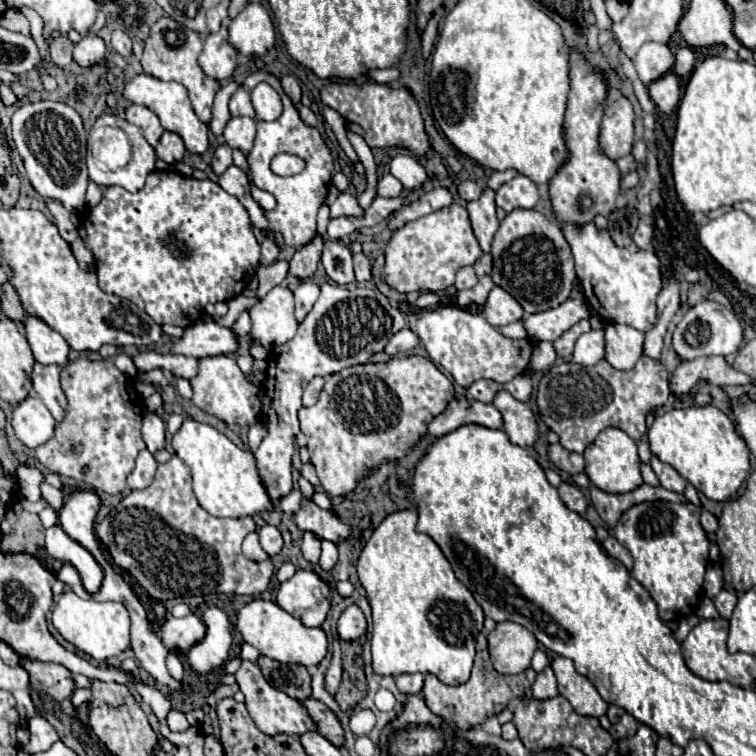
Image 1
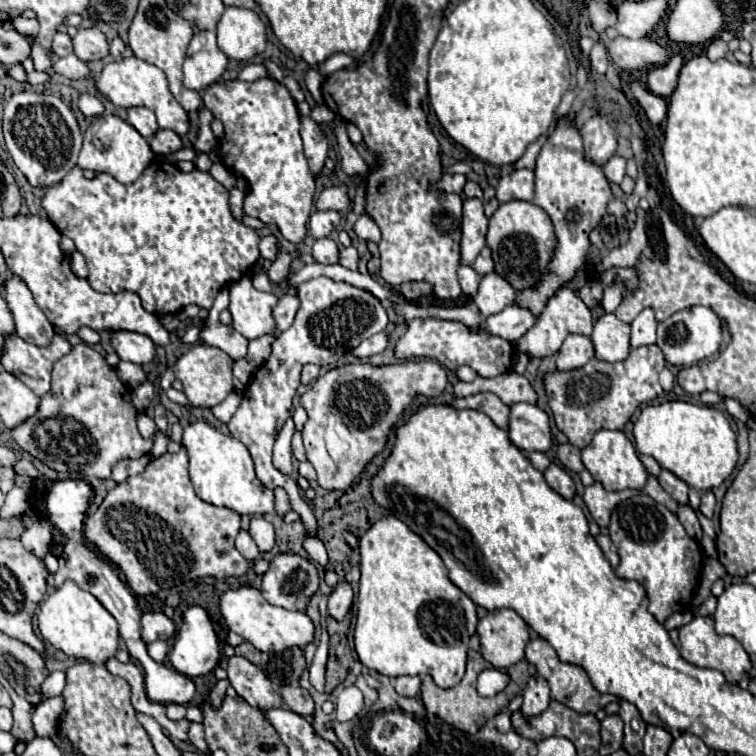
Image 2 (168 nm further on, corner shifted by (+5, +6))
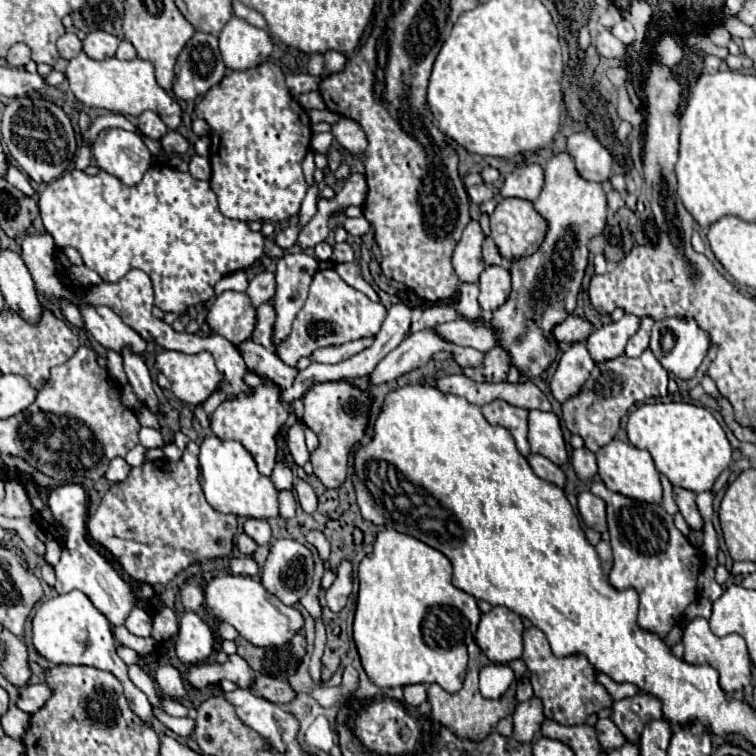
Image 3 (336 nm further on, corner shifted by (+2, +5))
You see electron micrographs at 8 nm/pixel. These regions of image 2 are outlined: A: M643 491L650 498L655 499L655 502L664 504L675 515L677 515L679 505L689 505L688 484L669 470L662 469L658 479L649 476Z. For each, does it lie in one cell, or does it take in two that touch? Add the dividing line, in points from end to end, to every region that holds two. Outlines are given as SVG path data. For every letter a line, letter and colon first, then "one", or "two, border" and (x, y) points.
A: two, border (658, 479), (659, 485), (678, 505)

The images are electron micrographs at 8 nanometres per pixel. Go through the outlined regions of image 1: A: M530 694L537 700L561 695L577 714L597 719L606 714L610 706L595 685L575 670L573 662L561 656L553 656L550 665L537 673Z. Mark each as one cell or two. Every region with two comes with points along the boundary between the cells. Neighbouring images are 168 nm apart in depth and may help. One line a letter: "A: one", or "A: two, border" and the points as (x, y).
A: two, border (550, 664), (550, 668), (556, 678), (559, 694)

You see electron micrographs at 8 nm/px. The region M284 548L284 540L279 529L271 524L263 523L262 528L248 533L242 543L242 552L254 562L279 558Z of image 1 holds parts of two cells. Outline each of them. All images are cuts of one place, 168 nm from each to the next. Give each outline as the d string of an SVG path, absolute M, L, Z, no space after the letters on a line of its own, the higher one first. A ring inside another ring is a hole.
M263 523L262 528L258 531L261 547L271 559L279 558L284 548L284 540L279 529L271 524Z
M257 531L248 533L248 536L244 538L242 552L247 559L254 560L254 562L271 560L271 557L268 556L268 554L265 553L265 550L261 547Z

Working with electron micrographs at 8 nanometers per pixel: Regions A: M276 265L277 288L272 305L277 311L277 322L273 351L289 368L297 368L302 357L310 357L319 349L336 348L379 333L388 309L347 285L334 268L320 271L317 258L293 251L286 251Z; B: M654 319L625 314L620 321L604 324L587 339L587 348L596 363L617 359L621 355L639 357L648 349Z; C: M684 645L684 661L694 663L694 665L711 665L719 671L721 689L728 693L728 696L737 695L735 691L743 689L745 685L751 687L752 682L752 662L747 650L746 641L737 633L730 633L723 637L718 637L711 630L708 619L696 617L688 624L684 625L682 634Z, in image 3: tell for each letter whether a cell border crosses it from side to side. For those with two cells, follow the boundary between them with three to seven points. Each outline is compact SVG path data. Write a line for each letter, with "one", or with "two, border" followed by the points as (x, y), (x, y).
A: two, border (318, 270), (310, 280), (308, 293), (304, 303), (291, 322), (289, 334), (274, 346)
B: two, border (640, 318), (636, 331), (624, 346), (624, 354)
C: one

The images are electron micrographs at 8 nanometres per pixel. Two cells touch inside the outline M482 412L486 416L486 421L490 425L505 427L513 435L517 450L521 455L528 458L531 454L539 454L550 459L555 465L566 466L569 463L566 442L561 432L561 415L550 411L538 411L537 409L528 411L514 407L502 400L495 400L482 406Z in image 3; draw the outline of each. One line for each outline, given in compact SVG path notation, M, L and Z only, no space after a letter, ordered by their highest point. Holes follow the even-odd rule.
M495 400L482 406L482 412L490 425L505 427L513 435L517 450L528 458L531 455L528 434L528 409L514 407L502 400Z
M531 410L528 413L528 434L531 454L539 454L550 459L555 465L569 463L566 442L560 426L561 415L550 411Z

